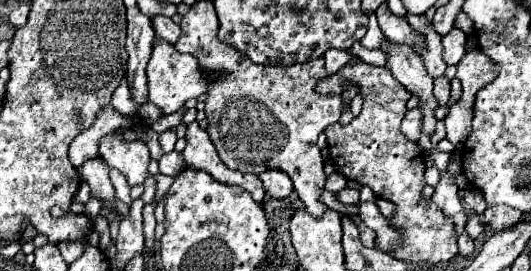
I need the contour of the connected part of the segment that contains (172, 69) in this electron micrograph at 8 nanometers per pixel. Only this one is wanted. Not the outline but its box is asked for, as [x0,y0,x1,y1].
[147,39,209,115]

